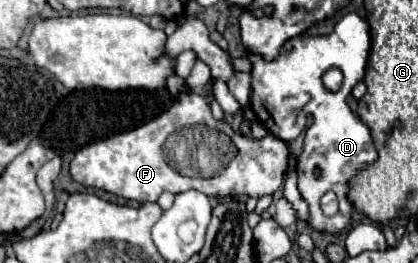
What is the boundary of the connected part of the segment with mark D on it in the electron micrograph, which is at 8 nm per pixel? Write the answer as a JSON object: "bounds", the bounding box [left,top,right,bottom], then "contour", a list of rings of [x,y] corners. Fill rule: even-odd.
{"bounds":[247,16,377,232],"contour":[[[357,16],[357,22],[353,24],[341,20],[331,34],[297,36],[291,42],[291,52],[283,52],[281,48],[279,56],[269,62],[263,56],[247,51],[247,57],[251,61],[251,108],[269,130],[269,134],[283,142],[295,140],[305,130],[305,111],[311,113],[313,122],[304,132],[303,150],[297,158],[299,190],[309,204],[313,230],[341,232],[351,218],[351,204],[347,208],[347,182],[363,168],[363,164],[377,158],[371,134],[365,134],[369,132],[369,128],[351,112],[345,102],[351,88],[363,80],[367,68],[371,48],[369,22],[361,16]],[[333,66],[341,68],[345,76],[343,88],[339,92],[327,92],[321,84],[321,76]],[[261,106],[269,116],[261,116]],[[315,170],[319,170],[319,176],[315,174]],[[327,190],[333,190],[339,198],[339,212],[335,216],[325,216],[319,208],[319,200]]]}

